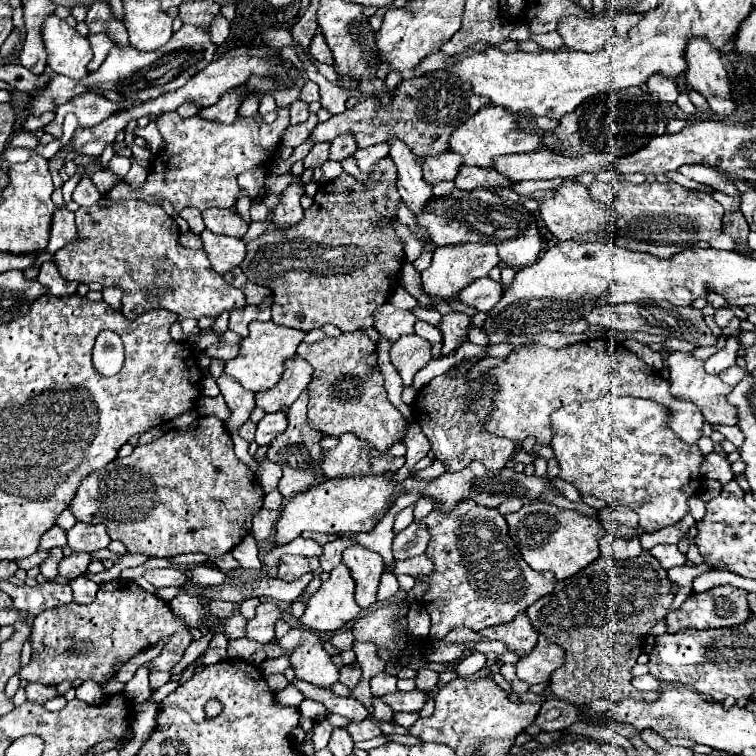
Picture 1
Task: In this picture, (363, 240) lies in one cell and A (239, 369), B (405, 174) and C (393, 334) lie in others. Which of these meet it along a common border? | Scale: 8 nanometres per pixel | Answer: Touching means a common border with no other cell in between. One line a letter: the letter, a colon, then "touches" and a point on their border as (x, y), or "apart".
A: touches (291, 327)
B: touches (396, 176)
C: touches (375, 310)

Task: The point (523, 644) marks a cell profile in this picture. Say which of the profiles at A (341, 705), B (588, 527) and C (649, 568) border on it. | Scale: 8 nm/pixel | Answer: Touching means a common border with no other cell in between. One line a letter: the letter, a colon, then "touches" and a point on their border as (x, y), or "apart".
A: apart
B: apart
C: touches (531, 622)

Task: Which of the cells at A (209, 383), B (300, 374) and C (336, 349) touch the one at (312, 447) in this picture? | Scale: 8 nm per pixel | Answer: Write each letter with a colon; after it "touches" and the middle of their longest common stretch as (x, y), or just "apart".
A: apart
B: touches (295, 400)
C: touches (307, 414)

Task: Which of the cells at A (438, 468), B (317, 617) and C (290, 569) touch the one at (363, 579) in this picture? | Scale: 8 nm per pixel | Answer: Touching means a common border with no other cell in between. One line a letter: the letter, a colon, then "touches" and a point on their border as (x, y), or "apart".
A: apart
B: touches (354, 582)
C: apart

